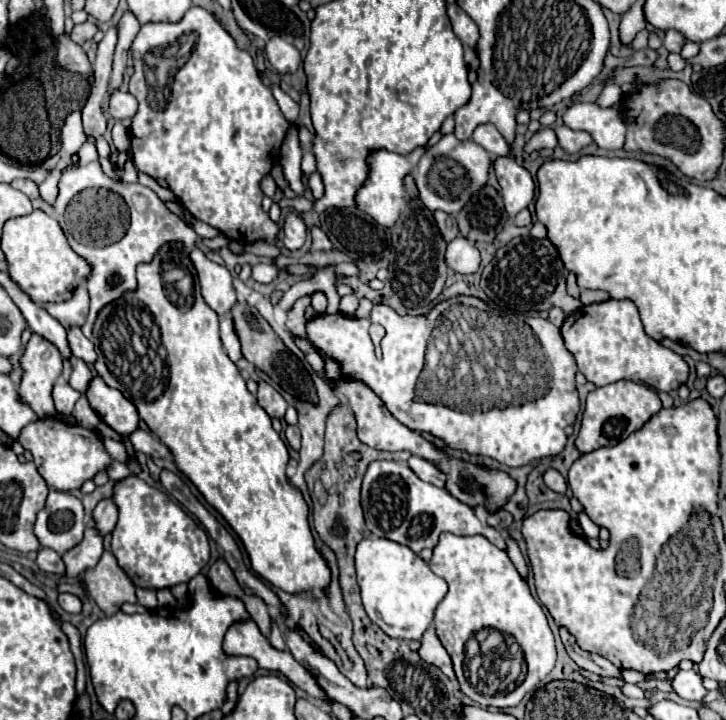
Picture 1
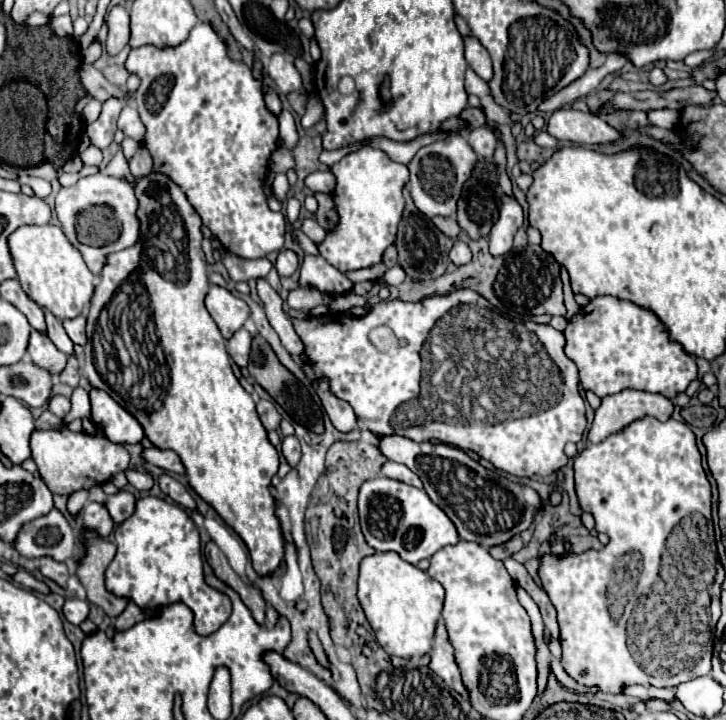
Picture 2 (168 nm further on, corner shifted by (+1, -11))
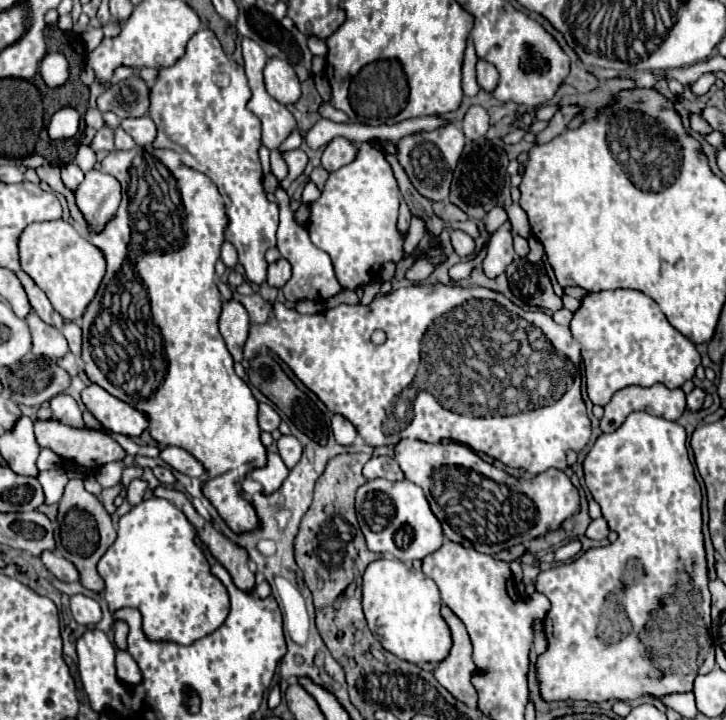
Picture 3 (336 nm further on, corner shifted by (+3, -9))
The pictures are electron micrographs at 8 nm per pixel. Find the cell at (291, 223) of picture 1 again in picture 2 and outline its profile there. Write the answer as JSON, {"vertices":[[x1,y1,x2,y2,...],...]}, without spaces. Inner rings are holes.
{"vertices":[[283,249,283,251,279,251,275,269,279,271,279,275,285,275,285,277,293,275,293,273,299,269,299,257,297,257,297,253,291,251,291,249]]}

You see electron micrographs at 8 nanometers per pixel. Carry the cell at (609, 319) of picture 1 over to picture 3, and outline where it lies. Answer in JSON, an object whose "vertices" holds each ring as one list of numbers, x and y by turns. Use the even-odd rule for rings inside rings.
{"vertices":[[615,289,587,293,569,327,581,343,587,395,595,405,607,405,611,395,629,385,651,387,661,383,669,389,681,387,687,379,693,379,697,365,701,365,695,345,671,327,657,303,641,291]]}

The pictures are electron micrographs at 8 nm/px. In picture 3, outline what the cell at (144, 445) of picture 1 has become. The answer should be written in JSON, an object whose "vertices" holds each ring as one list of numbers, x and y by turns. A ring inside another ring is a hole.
{"vertices":[[165,447,159,455,173,469,189,475,189,477,205,477,205,467,185,449,181,447]]}

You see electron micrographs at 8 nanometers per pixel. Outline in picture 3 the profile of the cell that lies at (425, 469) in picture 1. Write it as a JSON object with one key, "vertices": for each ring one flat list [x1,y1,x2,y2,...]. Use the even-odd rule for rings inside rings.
{"vertices":[[371,457,363,467,363,477,369,481,377,477,385,477,389,481,401,481,405,475,401,473,401,467,393,457]]}

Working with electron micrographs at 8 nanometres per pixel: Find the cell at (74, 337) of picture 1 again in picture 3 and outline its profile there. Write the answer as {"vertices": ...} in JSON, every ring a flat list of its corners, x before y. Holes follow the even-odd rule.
{"vertices":[[19,271,17,277,19,277,19,281,21,281,21,285,23,285,25,293,27,293,27,299,29,299,29,303,31,303,33,311,35,311,45,323,49,323,49,325,61,329,61,327,63,327,63,319,61,319,61,315,51,307,47,295,35,285,35,281,33,281,25,271]]}

